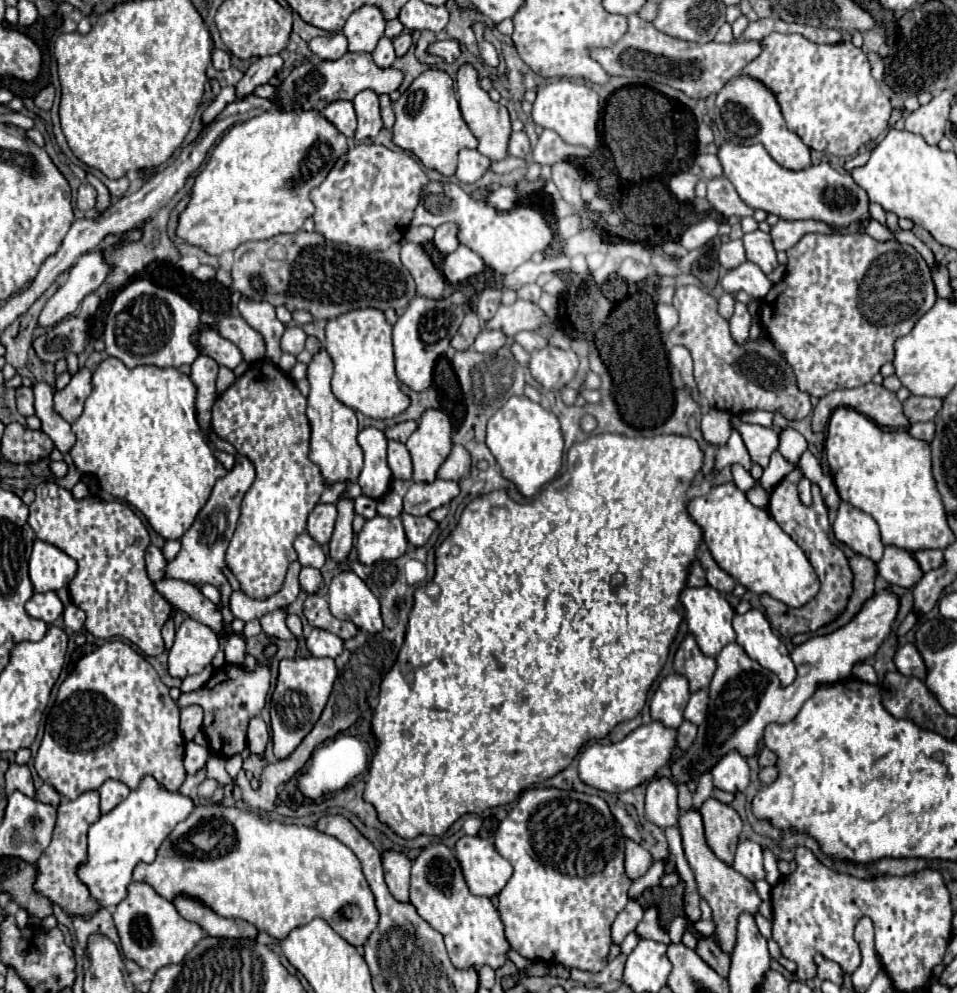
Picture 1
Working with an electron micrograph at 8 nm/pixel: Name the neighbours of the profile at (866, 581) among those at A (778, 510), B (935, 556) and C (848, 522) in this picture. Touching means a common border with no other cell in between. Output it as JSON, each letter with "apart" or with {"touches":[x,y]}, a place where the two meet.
{"A":{"touches":[852,585]},"B":"apart","C":{"touches":[867,557]}}

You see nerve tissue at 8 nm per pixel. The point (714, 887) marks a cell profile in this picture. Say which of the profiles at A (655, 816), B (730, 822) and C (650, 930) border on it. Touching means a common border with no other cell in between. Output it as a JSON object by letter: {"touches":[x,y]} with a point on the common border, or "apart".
{"A":{"touches":[677,817]},"B":{"touches":[707,843]},"C":"apart"}

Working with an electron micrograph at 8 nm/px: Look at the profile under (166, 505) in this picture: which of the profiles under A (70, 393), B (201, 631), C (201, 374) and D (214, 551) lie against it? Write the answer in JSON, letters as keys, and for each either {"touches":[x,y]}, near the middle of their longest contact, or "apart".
{"A":{"touches":[85,399]},"B":"apart","C":{"touches":[195,403]},"D":{"touches":[204,504]}}

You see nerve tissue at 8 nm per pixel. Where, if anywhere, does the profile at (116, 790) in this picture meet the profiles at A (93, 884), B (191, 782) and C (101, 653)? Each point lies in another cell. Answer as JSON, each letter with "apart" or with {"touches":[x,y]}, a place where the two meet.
{"A":{"touches":[118,804]},"B":"apart","C":{"touches":[115,780]}}

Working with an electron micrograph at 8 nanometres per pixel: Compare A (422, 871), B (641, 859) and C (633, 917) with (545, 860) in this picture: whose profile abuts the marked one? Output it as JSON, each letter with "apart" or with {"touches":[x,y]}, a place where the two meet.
{"A":{"touches":[503,927]},"B":{"touches":[624,863]},"C":{"touches":[615,918]}}

